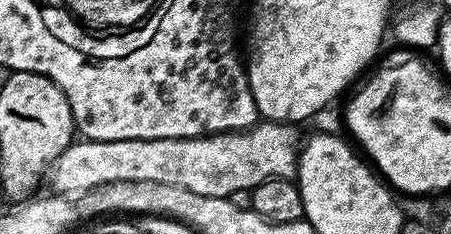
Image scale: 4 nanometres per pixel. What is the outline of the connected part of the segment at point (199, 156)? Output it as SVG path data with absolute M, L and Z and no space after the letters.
M268 120L258 121L257 125L249 127L247 130L230 130L228 134L206 134L199 138L180 138L179 140L107 140L106 142L91 142L88 140L74 141L68 148L54 160L51 167L51 178L53 174L53 190L52 193L57 196L80 196L82 194L89 193L90 190L98 190L100 186L106 186L107 184L115 184L116 182L150 182L151 184L175 184L179 188L191 188L191 192L199 192L199 196L219 196L220 198L229 198L231 192L238 191L240 189L247 189L250 192L253 191L259 184L263 184L263 180L268 178L292 178L296 179L297 176L297 160L299 157L299 138L297 142L297 130L296 125L288 122L271 122Z

